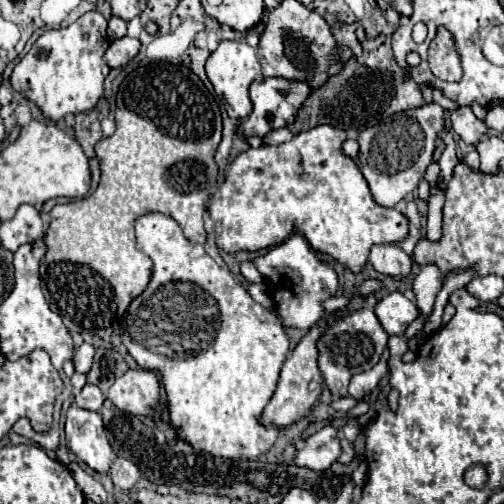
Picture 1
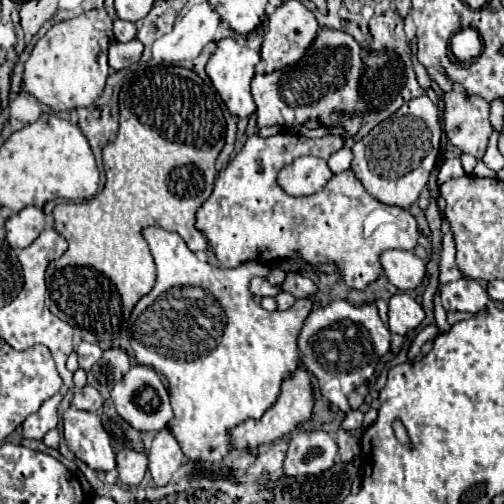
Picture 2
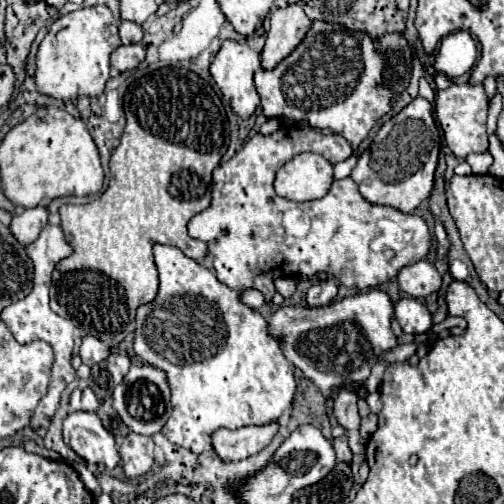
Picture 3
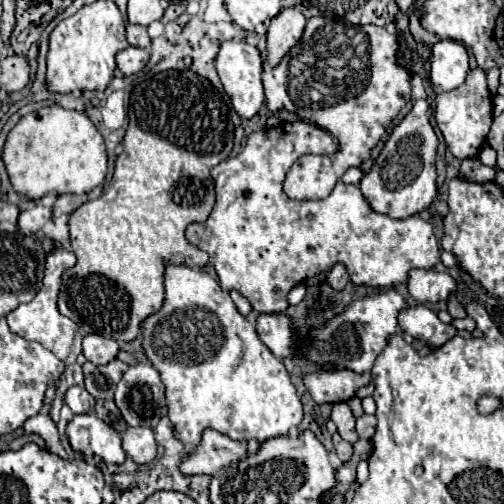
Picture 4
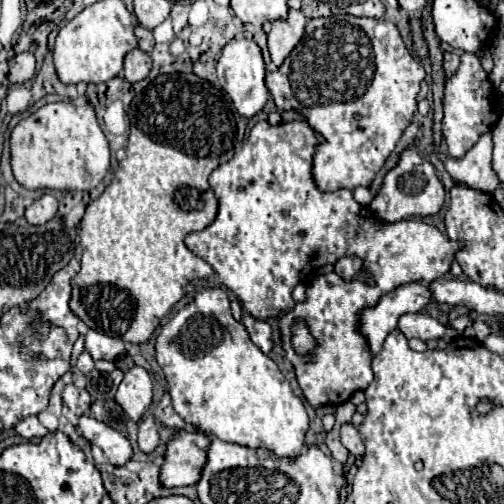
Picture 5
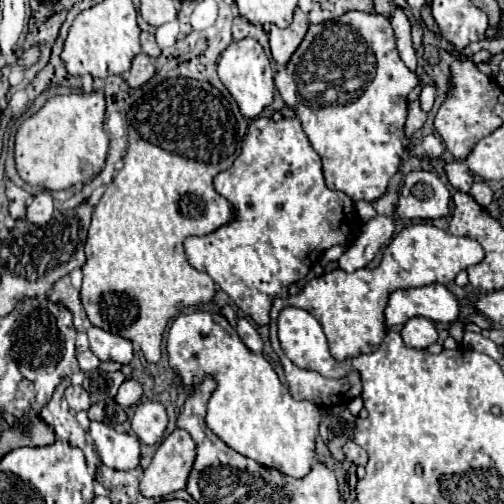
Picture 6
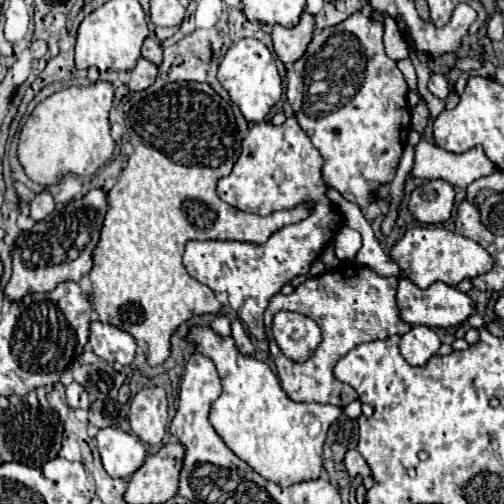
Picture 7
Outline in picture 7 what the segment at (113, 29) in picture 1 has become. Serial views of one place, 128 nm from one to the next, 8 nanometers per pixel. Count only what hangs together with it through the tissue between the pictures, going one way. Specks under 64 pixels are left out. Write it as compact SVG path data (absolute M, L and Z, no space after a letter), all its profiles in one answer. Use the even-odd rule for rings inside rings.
M148 36L148 38L144 40L142 56L144 56L146 60L154 62L156 66L160 66L160 62L162 62L162 46L160 46L160 42L158 42L154 36Z

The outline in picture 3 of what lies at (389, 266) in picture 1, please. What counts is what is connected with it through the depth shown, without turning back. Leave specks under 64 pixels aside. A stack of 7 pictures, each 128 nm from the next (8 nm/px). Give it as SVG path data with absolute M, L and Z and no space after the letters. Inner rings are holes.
M418 260L414 264L400 268L396 278L398 278L400 290L404 290L408 296L414 296L414 298L422 298L432 292L438 292L442 284L440 272L426 260Z

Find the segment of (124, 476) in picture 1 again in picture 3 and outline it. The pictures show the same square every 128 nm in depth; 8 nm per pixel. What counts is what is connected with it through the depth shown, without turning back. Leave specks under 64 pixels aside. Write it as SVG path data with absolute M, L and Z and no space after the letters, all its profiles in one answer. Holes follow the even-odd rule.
M130 432L122 440L118 452L120 452L120 458L122 458L124 476L130 478L130 480L144 476L154 464L154 442L152 442L150 436Z

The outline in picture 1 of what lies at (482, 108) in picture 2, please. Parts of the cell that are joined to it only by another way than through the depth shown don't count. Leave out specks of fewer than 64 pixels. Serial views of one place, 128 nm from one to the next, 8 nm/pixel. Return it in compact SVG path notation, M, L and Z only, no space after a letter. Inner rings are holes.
M460 106L450 114L452 130L468 144L478 144L482 134L488 130L482 120L478 120L470 106Z

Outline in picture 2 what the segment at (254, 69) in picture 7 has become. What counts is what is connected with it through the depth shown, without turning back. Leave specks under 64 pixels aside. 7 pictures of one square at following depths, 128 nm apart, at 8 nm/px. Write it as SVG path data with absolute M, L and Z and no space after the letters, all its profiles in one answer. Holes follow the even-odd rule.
M224 38L224 40L218 42L216 52L210 56L210 60L206 64L206 74L212 80L214 89L220 94L220 98L224 100L224 104L230 110L232 116L248 118L256 110L254 98L250 94L250 82L254 78L254 66L258 64L258 60L260 60L260 54L258 52L250 50L248 46L240 46L232 38Z

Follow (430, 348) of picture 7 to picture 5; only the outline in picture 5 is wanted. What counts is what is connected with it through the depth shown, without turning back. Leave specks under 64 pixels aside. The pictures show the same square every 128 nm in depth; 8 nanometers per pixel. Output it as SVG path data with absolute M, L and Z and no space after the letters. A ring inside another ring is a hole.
M418 312L418 314L404 314L398 322L398 330L406 338L420 338L420 340L452 340L454 330L450 326L440 324L436 318ZM416 316L416 318L414 318Z

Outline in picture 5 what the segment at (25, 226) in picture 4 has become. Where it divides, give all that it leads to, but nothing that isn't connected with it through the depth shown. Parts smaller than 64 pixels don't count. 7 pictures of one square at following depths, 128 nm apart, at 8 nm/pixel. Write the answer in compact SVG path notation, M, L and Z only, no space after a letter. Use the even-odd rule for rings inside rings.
M44 194L42 198L34 200L28 208L26 208L26 214L24 218L30 222L30 224L46 224L48 220L52 220L58 212L58 200L50 194Z

